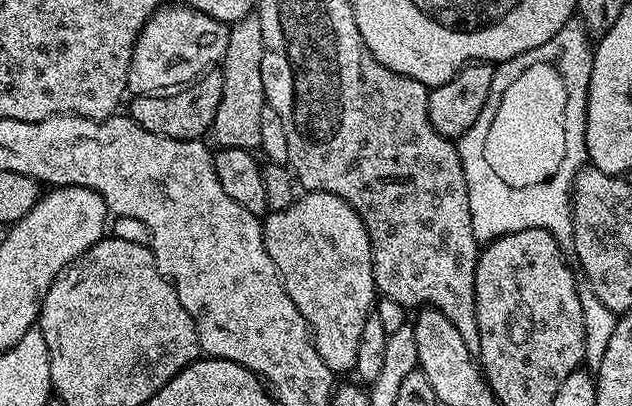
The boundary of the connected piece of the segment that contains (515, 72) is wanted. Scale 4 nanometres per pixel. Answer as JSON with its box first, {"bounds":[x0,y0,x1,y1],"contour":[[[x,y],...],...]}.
{"bounds":[457,20,592,254],"contour":[[[570,20],[547,44],[539,44],[539,48],[531,48],[494,69],[491,92],[483,112],[479,112],[479,120],[457,142],[471,204],[471,228],[478,243],[488,244],[511,232],[539,228],[555,236],[562,254],[573,254],[571,195],[577,173],[587,162],[585,109],[592,67],[591,35],[580,21]]]}

